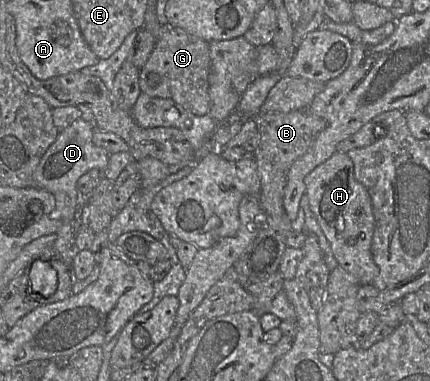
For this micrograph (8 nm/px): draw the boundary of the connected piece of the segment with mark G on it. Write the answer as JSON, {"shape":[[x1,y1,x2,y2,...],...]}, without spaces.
{"shape":[[169,22,161,25,155,47,139,72,141,92,150,97,172,99,187,111,203,116,209,113,209,42]]}

